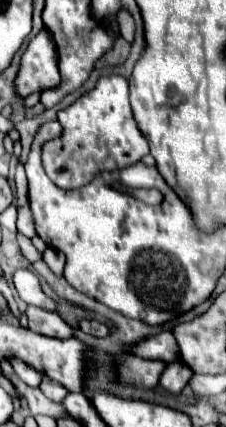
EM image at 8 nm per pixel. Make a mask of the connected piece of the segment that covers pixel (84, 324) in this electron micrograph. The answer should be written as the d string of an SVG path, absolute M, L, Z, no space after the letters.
M83 319L83 321L79 321L77 327L79 327L83 333L95 335L95 337L109 337L109 335L111 335L111 329L109 329L107 325L103 325L103 323L97 323L97 321L87 321L87 319Z

